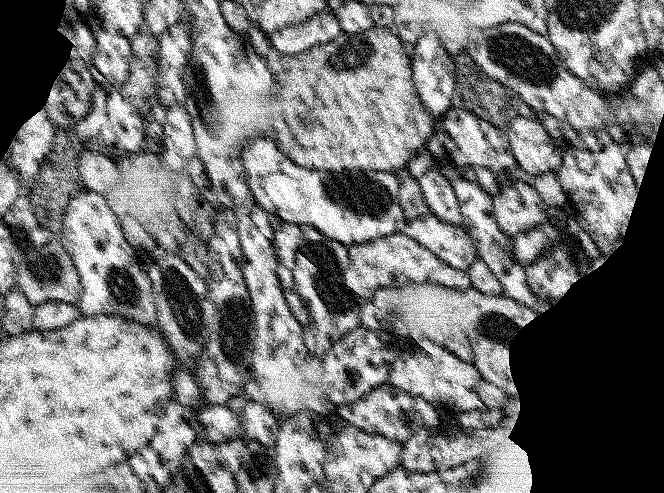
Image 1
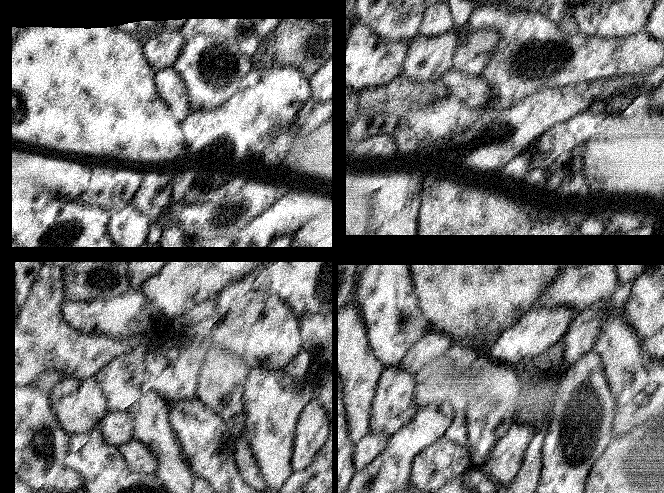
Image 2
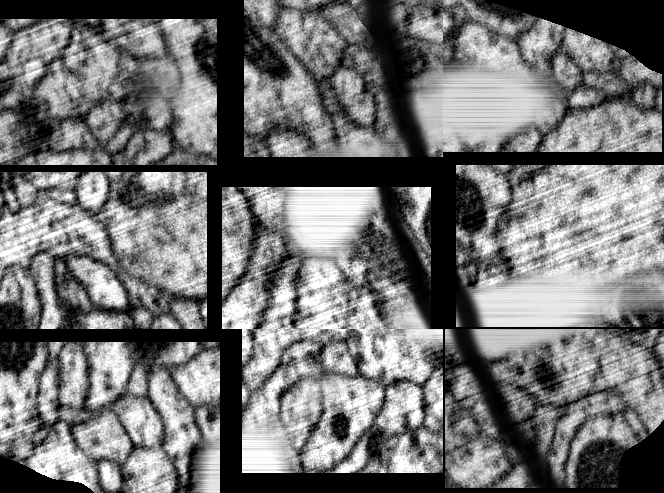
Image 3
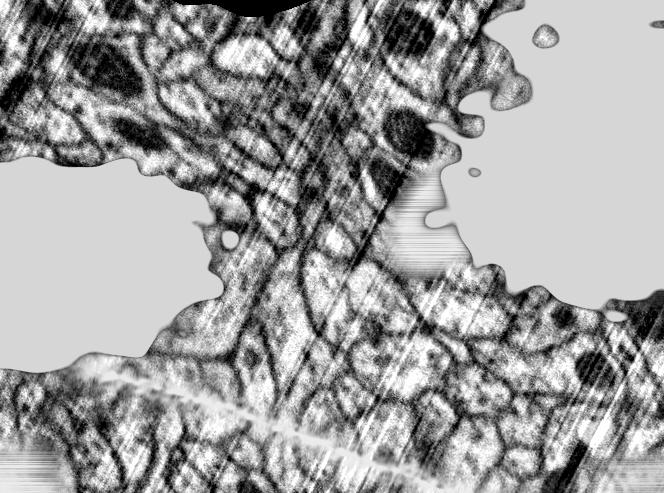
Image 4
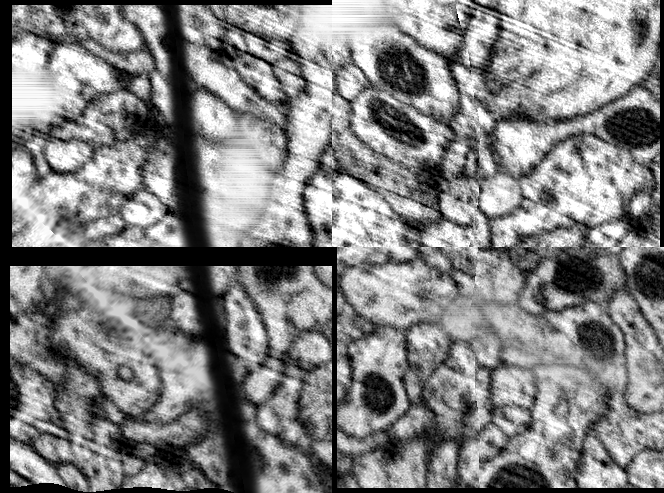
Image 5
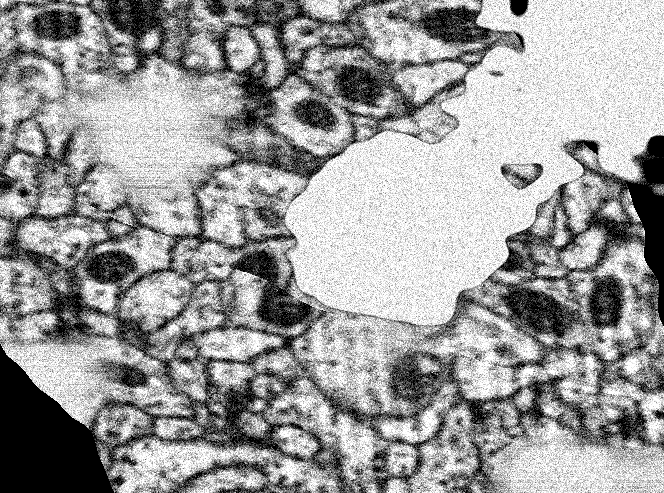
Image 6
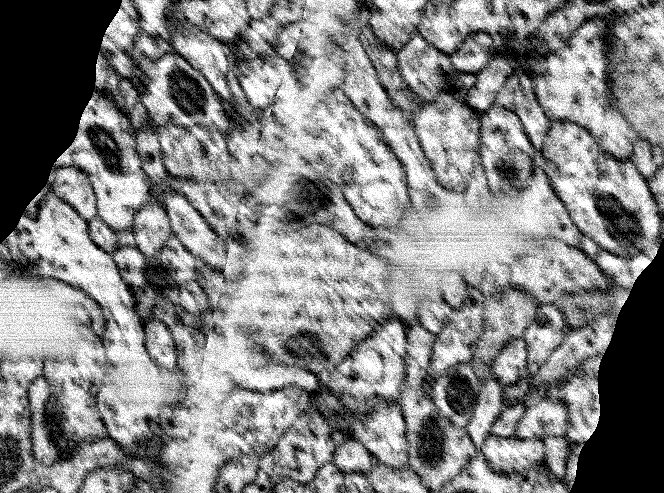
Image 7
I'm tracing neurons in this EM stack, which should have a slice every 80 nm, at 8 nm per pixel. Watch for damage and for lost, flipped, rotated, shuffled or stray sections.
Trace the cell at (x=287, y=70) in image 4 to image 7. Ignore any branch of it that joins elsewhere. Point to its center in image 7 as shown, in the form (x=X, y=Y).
(x=508, y=368)

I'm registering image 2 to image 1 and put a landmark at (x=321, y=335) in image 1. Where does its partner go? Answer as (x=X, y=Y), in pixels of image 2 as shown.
(x=280, y=279)

